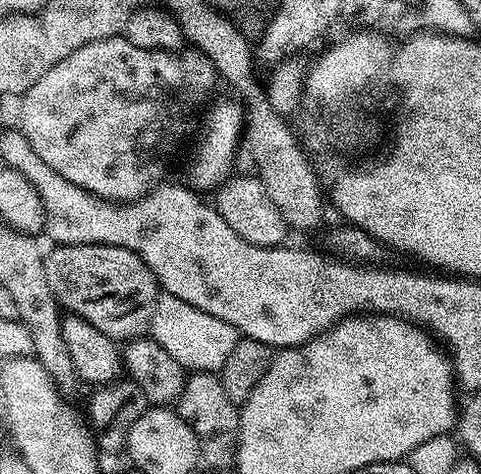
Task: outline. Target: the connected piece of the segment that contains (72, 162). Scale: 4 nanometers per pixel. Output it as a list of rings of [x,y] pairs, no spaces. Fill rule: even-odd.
[[[124,35],[112,36],[106,40],[91,42],[79,50],[75,50],[75,54],[71,54],[67,58],[63,58],[63,62],[51,66],[51,70],[47,70],[47,74],[43,74],[43,78],[39,78],[39,82],[35,82],[35,86],[31,86],[23,93],[19,100],[21,103],[19,131],[25,135],[27,142],[31,142],[31,150],[35,150],[35,154],[39,154],[39,158],[43,158],[43,162],[47,166],[51,166],[51,170],[55,170],[60,176],[67,178],[67,182],[87,190],[93,196],[100,196],[102,200],[127,204],[152,192],[168,177],[165,175],[168,174],[169,167],[172,166],[173,159],[176,158],[177,151],[181,148],[181,143],[189,135],[192,137],[198,131],[199,117],[206,105],[210,103],[209,95],[216,90],[217,84],[219,85],[217,67],[199,51],[185,50],[180,54],[152,52],[143,46],[135,46],[130,40],[125,39]]]

